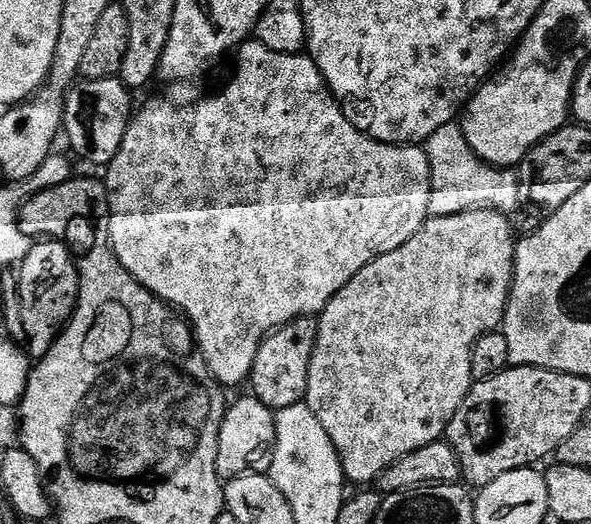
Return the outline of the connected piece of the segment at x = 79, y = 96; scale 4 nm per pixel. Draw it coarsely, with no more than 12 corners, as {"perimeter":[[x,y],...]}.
{"perimeter":[[120,77],[65,95],[64,133],[85,162],[108,167],[135,105]]}

